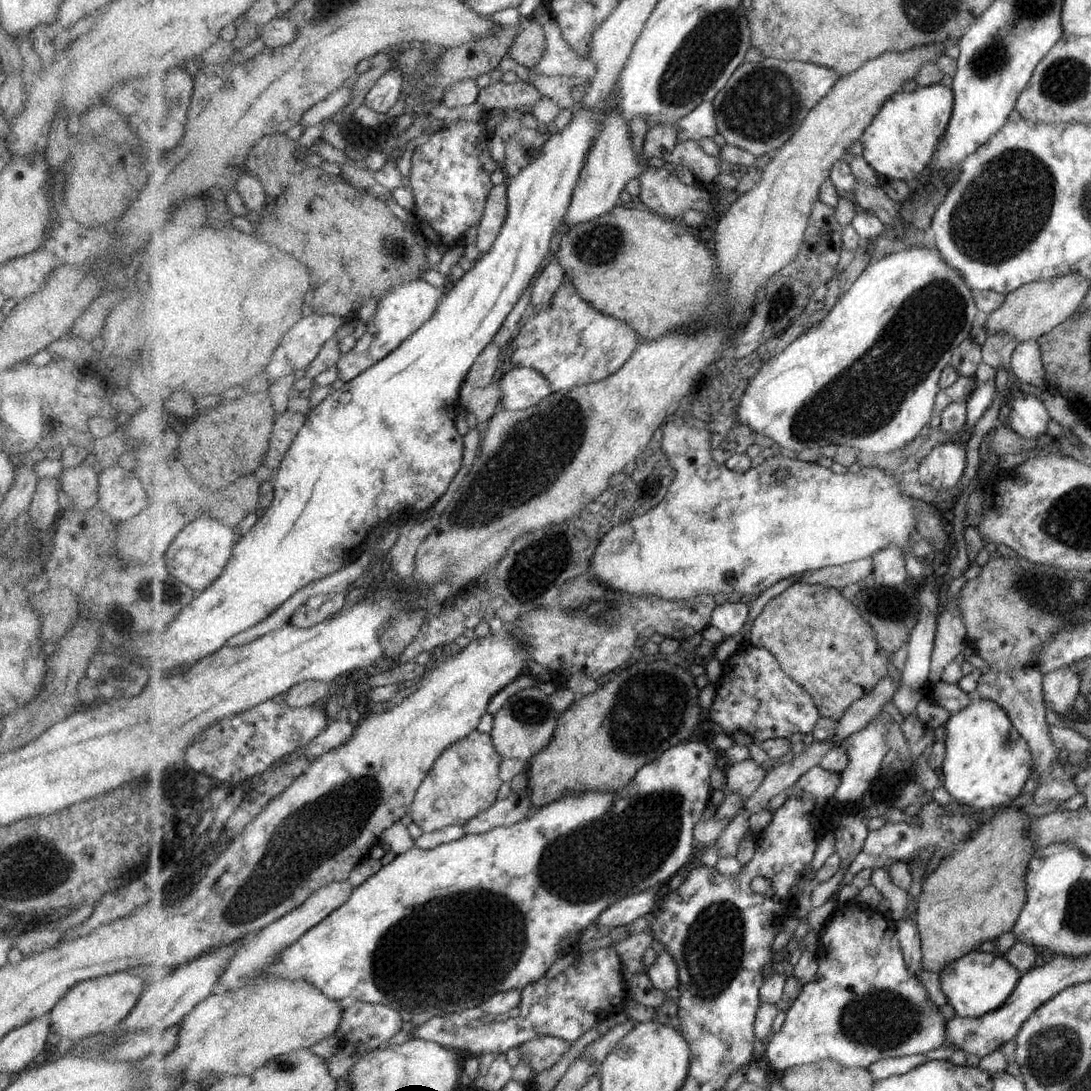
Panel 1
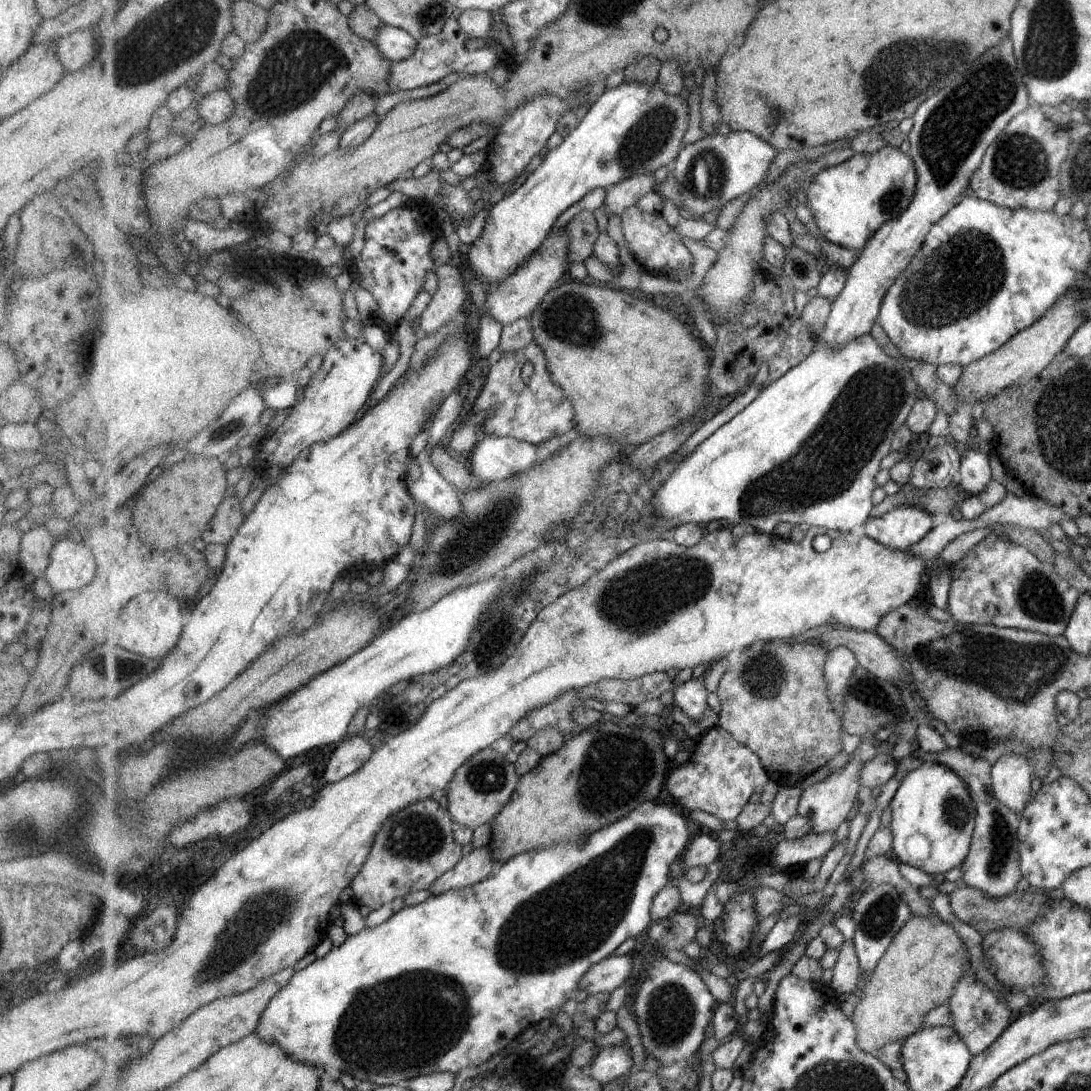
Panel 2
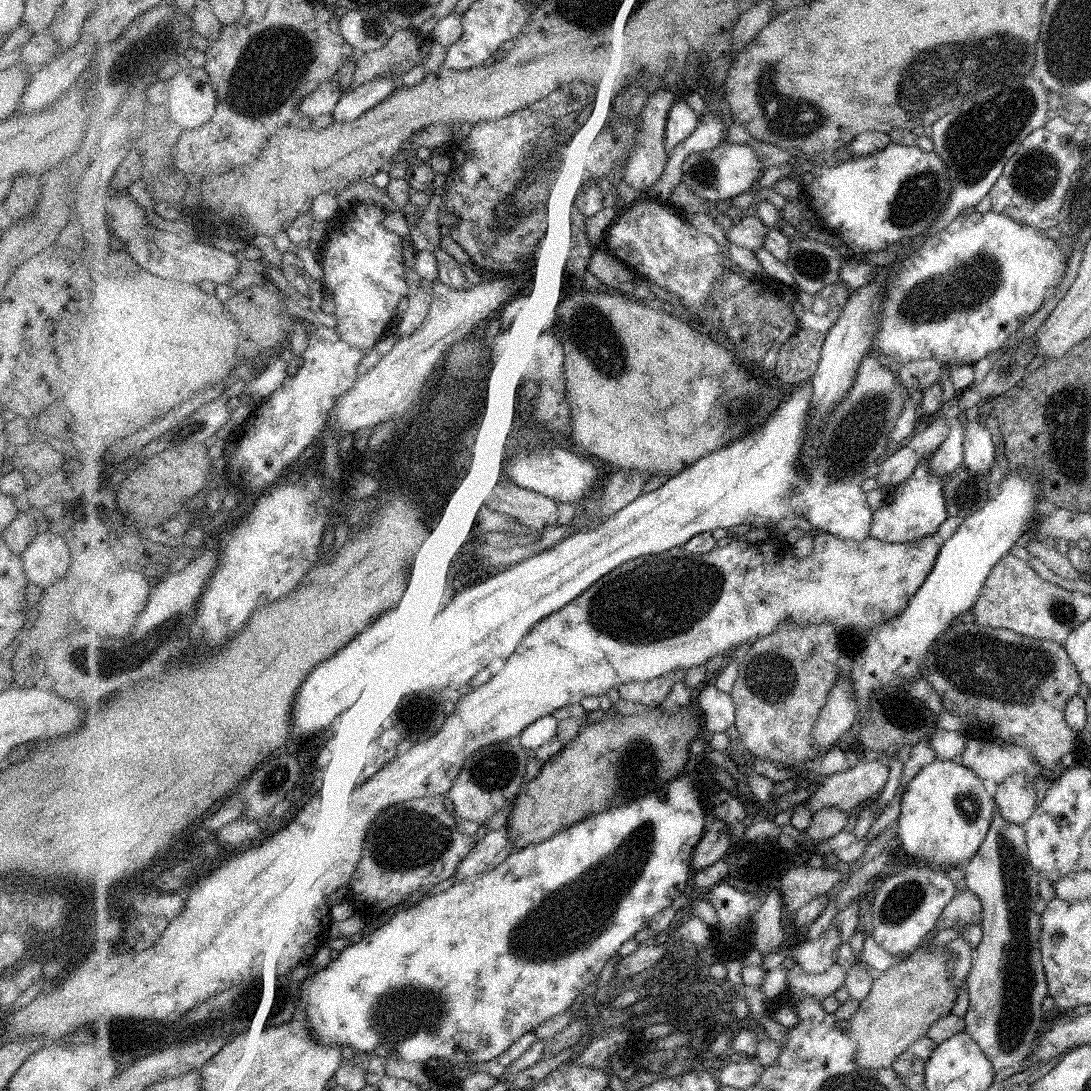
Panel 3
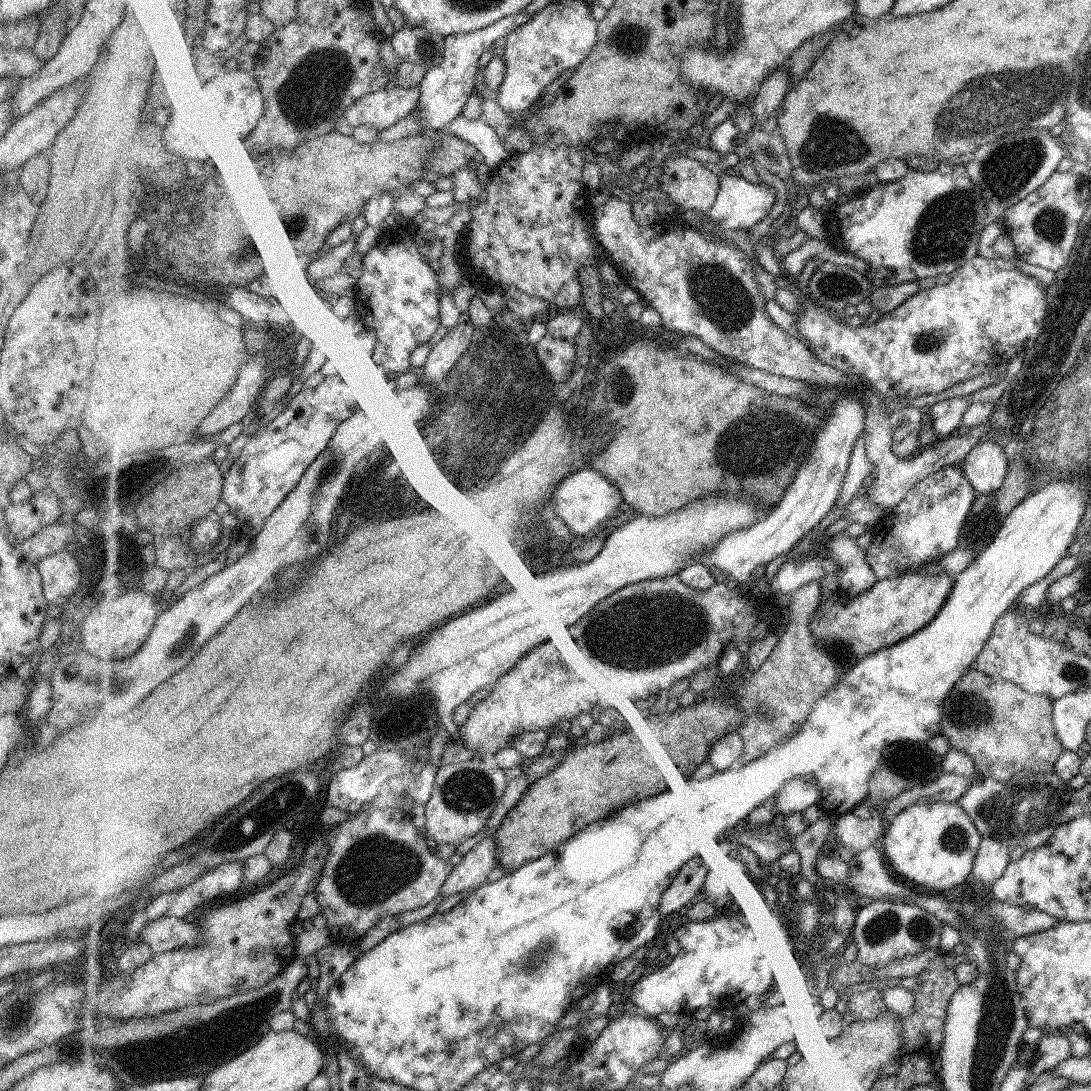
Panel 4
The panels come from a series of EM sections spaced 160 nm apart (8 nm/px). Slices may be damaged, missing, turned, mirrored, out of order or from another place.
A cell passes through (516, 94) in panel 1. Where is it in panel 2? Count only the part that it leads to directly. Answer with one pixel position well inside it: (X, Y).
(426, 188)

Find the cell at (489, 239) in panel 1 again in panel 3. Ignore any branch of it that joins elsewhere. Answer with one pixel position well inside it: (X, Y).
(421, 297)

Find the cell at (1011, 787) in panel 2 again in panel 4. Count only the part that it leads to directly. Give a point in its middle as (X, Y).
(992, 856)

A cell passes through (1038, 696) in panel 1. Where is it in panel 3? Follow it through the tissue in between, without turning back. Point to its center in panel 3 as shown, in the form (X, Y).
(1007, 981)

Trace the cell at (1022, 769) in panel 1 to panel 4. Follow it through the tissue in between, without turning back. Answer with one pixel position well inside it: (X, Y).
(932, 844)

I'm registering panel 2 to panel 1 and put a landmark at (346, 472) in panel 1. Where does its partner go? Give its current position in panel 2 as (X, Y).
(300, 545)

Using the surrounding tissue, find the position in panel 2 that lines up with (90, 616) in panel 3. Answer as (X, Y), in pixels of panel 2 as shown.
(108, 623)

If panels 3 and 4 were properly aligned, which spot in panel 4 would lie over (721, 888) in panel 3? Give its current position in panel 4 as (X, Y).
(696, 929)

